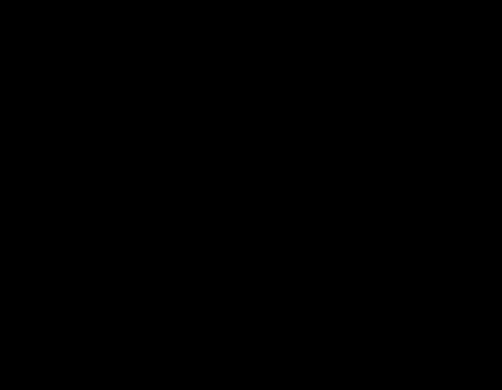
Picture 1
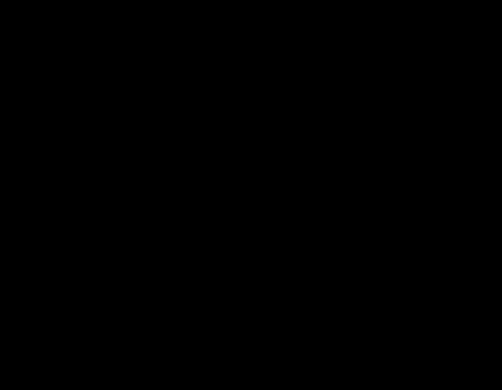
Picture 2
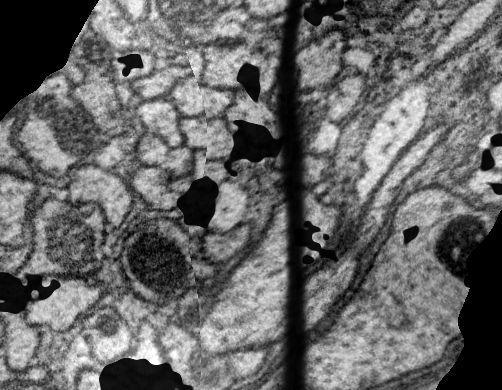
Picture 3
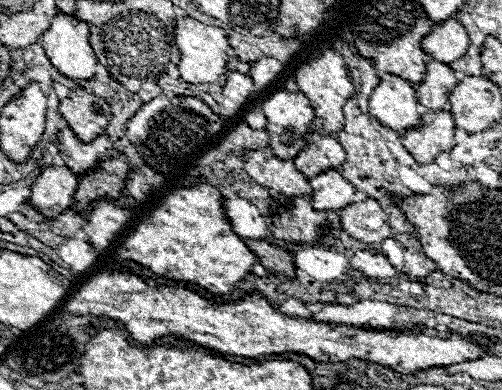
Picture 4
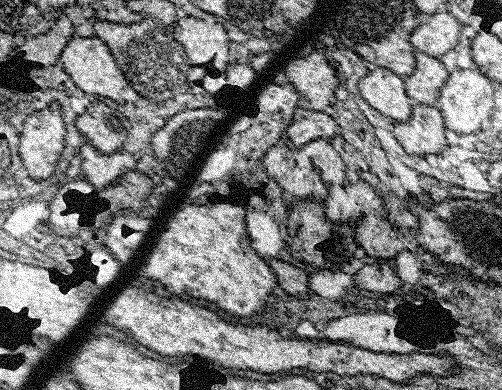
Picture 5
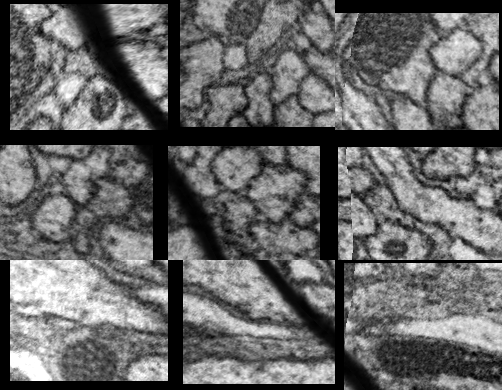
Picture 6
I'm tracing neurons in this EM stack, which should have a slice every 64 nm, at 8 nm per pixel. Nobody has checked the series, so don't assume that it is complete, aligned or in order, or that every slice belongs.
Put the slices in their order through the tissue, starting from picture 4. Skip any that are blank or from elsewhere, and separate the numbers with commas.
4, 5, 3, 6

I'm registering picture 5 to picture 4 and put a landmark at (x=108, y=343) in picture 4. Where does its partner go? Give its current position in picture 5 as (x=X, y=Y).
(x=105, y=348)

